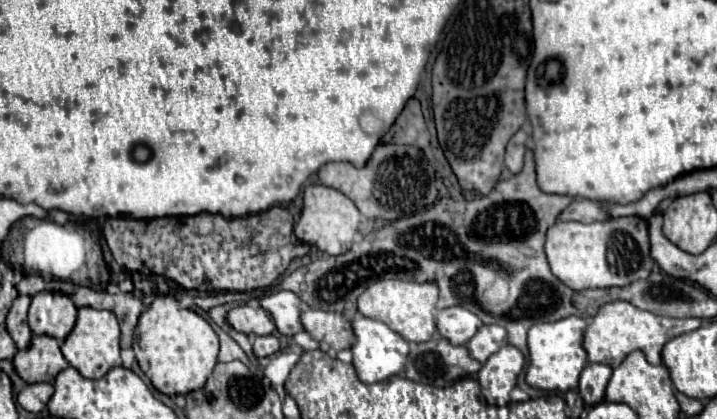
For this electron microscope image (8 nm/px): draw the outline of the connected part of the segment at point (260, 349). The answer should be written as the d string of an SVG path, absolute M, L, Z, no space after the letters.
M274 335L252 337L252 347L254 347L254 355L256 355L258 359L262 359L262 357L268 357L268 355L278 353L280 341L278 341L278 337L274 337Z

